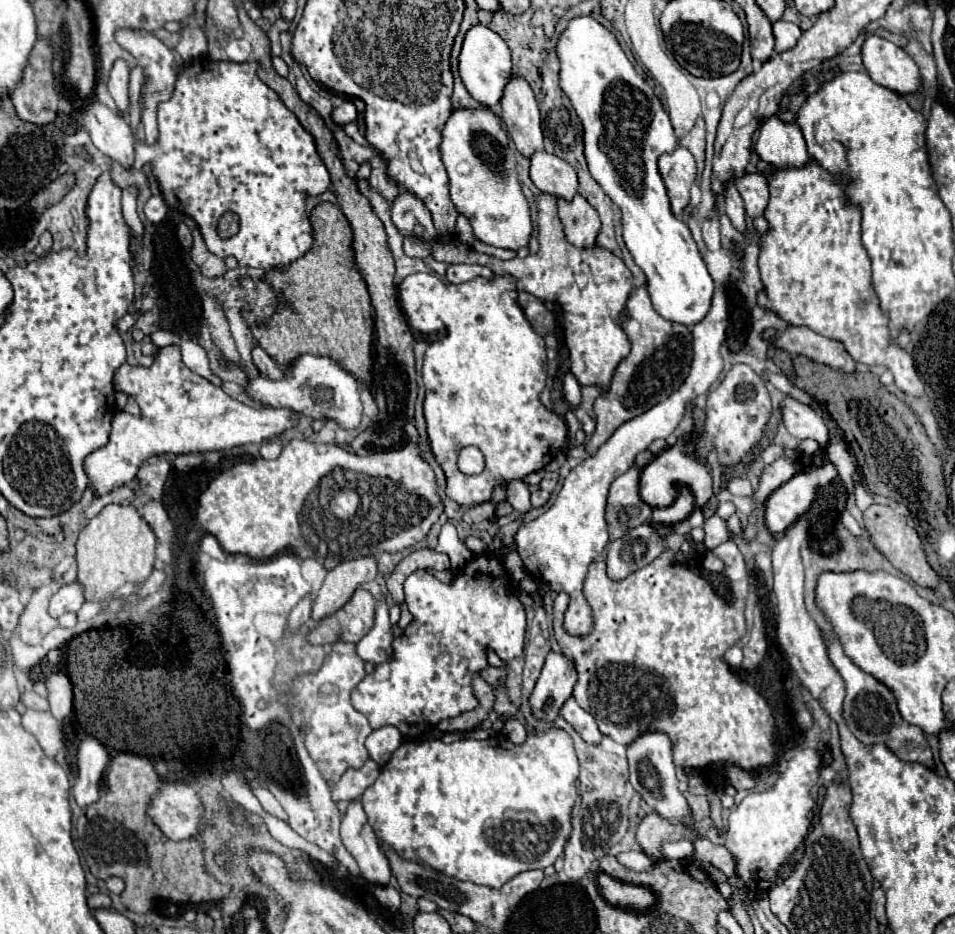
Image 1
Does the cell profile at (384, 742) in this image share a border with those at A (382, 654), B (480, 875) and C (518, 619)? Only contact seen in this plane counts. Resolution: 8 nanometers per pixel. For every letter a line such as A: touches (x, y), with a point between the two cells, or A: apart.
A: apart
B: touches (392, 753)
C: touches (395, 727)

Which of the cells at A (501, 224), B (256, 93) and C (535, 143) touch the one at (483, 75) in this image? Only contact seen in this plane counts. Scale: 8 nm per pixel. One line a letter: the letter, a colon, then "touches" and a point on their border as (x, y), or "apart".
A: touches (487, 107)
B: apart
C: touches (503, 91)

